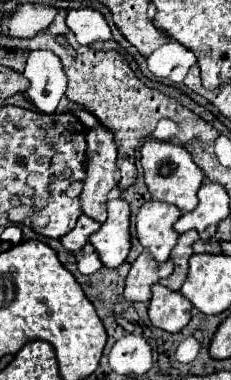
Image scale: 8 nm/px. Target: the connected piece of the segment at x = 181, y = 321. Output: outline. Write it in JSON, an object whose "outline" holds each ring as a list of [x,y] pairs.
{"outline":[[[162,284],[152,286],[152,300],[148,306],[150,320],[156,328],[166,332],[180,332],[192,318],[192,304],[180,292]]]}

